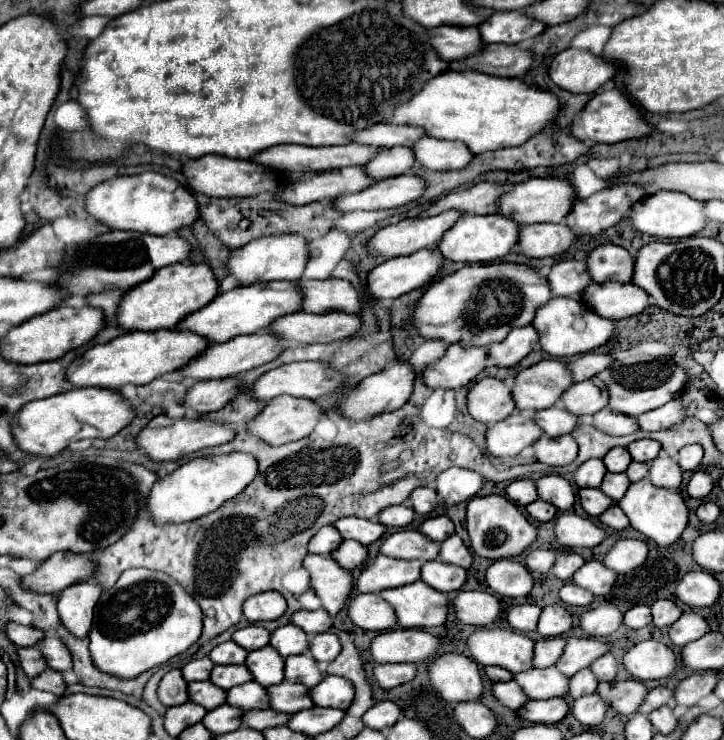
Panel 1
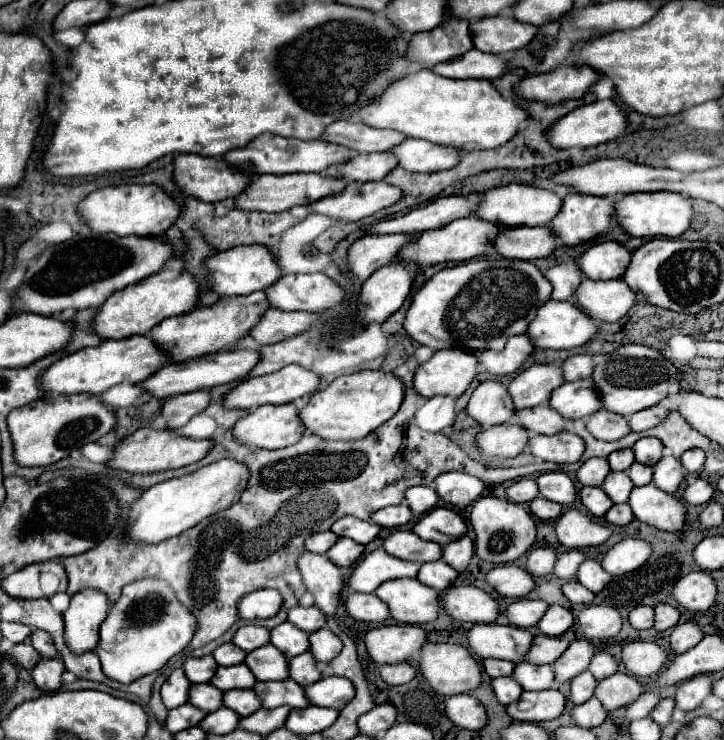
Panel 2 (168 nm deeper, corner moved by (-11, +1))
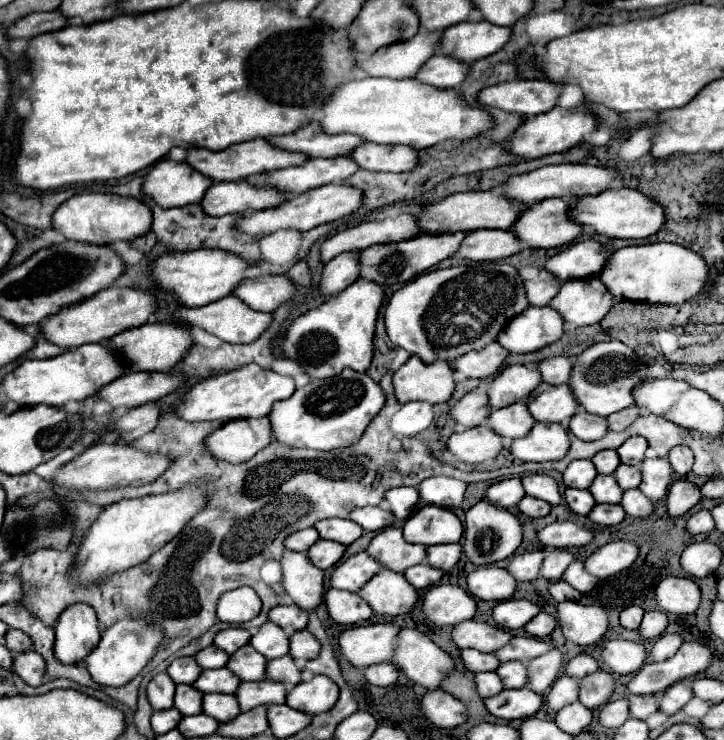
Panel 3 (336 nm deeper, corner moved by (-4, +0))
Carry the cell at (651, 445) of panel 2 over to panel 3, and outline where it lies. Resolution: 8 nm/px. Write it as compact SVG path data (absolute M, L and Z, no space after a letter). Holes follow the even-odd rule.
M632 436L628 438L616 452L620 456L620 460L624 464L630 464L630 466L638 466L642 464L644 460L644 452L648 448L648 442L642 438L642 436Z

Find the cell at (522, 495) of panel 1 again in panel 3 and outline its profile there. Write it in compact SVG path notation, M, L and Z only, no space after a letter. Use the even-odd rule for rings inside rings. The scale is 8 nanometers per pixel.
M508 478L508 480L500 480L492 484L486 490L486 496L492 500L492 504L510 508L510 506L516 506L526 496L526 492L524 492L520 478Z

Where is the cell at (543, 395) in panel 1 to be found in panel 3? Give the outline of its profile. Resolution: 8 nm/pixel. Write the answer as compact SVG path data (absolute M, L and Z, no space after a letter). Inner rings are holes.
M506 366L490 384L488 398L492 408L506 408L508 404L516 404L520 400L526 400L540 384L540 372L534 366Z

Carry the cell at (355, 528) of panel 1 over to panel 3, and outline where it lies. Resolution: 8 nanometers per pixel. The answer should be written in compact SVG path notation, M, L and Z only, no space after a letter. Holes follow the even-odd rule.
M342 518L320 520L320 524L316 524L316 530L320 532L320 538L334 540L334 542L340 542L344 546L358 540L362 536L362 532L364 532L356 522L342 520Z

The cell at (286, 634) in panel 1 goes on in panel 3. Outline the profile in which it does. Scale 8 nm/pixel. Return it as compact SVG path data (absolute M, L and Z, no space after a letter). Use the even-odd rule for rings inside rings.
M266 622L252 638L250 638L250 644L260 652L264 654L268 660L272 658L280 658L280 656L286 656L288 654L288 632L280 630L278 624L272 624L272 622Z

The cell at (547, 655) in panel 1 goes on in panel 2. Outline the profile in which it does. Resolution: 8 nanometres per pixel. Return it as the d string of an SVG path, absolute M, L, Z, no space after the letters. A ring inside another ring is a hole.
M537 635L533 637L533 643L529 651L525 653L527 663L555 663L559 655L569 647L569 641L565 637L547 637L547 635Z

